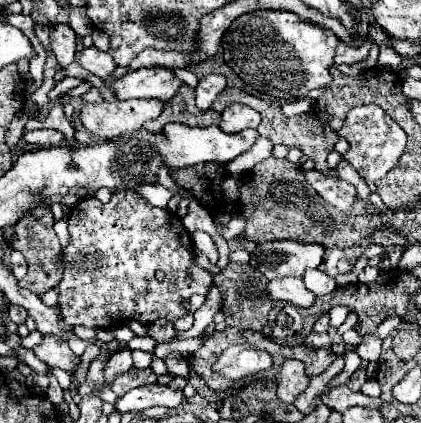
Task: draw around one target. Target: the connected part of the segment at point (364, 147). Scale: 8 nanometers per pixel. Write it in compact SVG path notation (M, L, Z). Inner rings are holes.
M369 104L351 108L345 124L343 124L343 138L351 138L351 162L363 180L377 180L385 176L399 164L399 158L405 150L405 132L385 114L383 108ZM359 126L359 128L349 128Z

